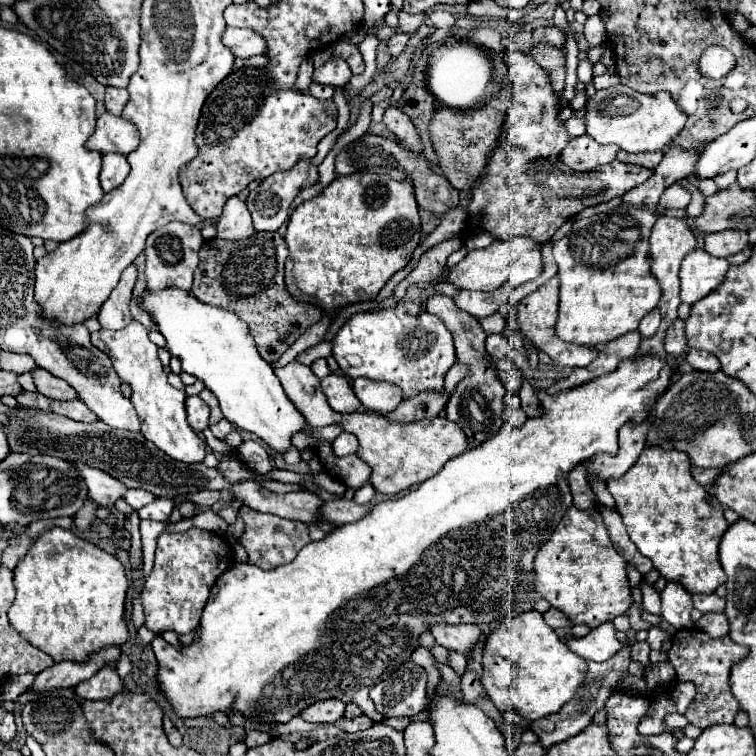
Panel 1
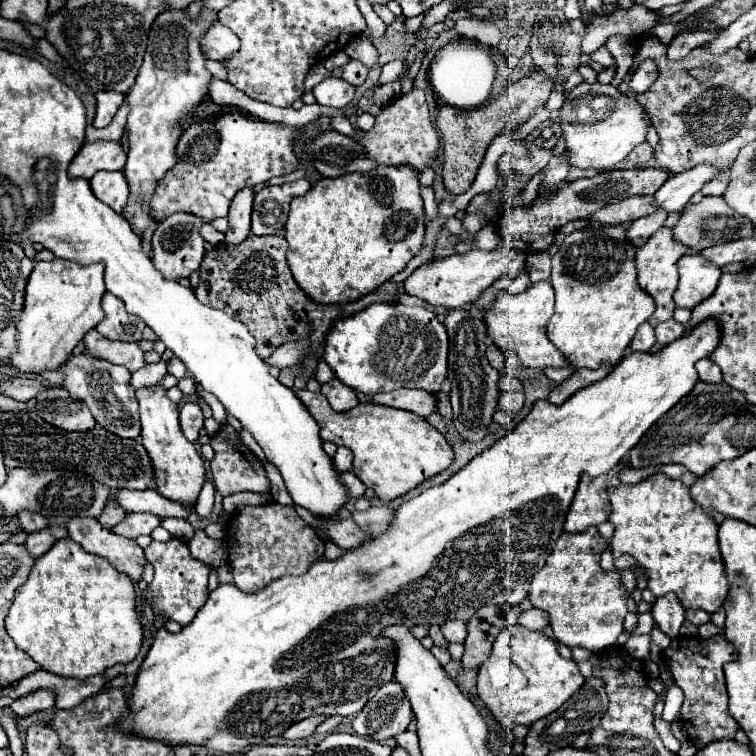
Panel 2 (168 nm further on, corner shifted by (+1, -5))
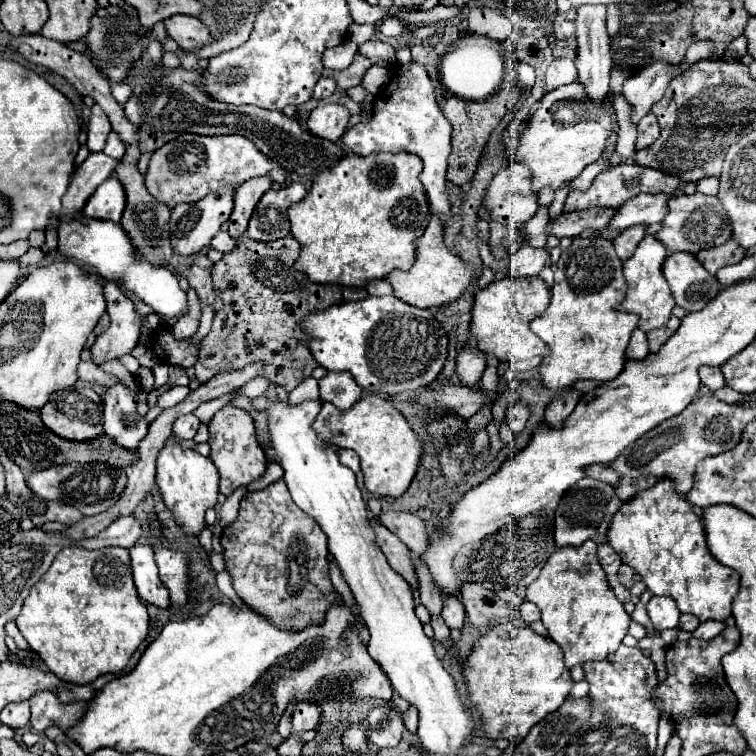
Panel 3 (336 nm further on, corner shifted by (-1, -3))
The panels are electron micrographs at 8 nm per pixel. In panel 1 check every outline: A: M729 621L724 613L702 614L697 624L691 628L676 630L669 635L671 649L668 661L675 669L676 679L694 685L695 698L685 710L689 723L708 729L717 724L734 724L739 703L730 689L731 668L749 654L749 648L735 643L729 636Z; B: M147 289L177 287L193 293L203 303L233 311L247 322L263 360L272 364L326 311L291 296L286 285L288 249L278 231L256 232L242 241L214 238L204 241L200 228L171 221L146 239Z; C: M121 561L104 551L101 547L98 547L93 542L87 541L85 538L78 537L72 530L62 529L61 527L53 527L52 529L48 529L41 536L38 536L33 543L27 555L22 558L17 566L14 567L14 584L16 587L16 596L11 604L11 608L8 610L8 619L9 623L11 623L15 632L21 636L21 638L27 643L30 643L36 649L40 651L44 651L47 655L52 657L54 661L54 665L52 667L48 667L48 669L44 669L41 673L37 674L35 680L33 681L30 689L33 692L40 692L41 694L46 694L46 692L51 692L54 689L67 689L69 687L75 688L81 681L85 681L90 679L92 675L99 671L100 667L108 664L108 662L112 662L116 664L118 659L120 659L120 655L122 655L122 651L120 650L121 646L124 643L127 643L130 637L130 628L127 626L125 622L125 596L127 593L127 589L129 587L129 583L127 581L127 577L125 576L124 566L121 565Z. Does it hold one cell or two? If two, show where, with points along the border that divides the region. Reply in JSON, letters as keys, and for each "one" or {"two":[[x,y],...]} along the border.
{"A":{"two":[[694,625],[714,637],[728,634]]},"B":{"two":[[204,241],[197,254],[198,262],[193,273],[190,290]]},"C":{"two":[[119,648],[113,645],[106,646],[94,652],[85,662],[65,660],[54,664]]}}

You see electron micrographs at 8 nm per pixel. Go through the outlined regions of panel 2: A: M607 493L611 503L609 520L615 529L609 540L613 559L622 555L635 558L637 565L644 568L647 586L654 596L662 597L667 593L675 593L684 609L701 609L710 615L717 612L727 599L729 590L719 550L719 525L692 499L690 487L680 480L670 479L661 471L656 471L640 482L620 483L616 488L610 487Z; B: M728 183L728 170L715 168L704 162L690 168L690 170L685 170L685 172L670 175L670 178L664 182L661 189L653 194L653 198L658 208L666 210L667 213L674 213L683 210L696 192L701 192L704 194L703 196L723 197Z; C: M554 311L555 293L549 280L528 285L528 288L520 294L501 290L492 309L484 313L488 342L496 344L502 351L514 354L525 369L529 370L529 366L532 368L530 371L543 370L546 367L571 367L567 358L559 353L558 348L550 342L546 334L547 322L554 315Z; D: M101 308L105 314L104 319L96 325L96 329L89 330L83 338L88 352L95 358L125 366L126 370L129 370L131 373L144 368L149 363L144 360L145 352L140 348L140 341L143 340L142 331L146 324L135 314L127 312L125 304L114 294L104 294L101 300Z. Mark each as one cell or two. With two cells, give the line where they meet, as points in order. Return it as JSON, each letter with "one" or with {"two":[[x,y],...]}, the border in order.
{"A":"one","B":{"two":[[727,174],[719,173],[714,176],[701,191]]},"C":"one","D":{"two":[[94,329],[109,339],[139,341]]}}

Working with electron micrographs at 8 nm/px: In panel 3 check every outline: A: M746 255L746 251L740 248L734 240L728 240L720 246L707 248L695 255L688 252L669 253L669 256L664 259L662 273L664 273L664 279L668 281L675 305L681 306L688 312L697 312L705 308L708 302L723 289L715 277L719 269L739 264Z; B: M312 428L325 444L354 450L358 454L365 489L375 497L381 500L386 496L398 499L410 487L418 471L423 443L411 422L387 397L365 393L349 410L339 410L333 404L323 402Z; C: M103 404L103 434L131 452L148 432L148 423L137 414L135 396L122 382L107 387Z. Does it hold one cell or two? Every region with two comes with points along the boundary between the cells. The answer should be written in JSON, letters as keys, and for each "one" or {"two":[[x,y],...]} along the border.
{"A":{"two":[[696,255],[701,265],[714,275]]},"B":"one","C":"one"}

